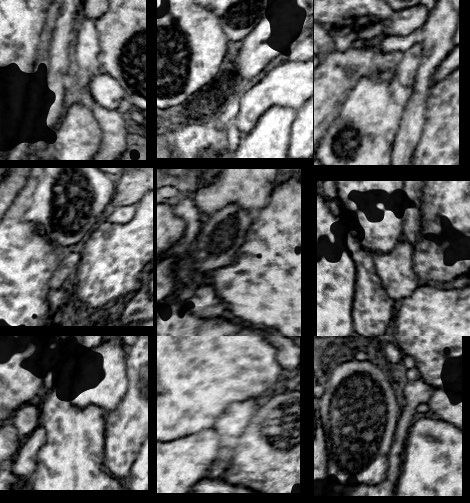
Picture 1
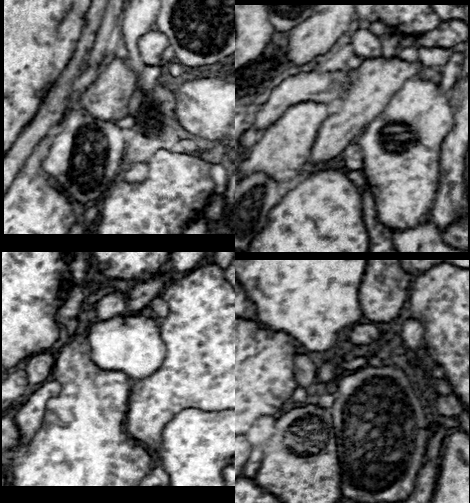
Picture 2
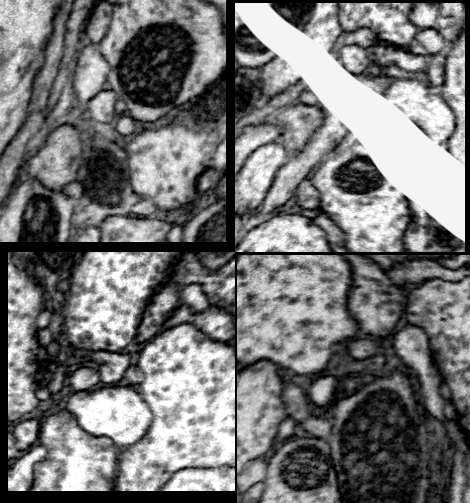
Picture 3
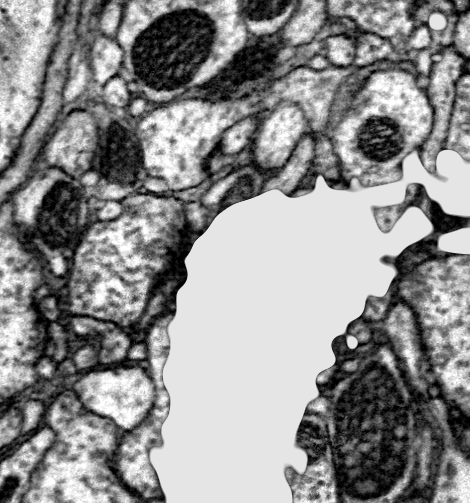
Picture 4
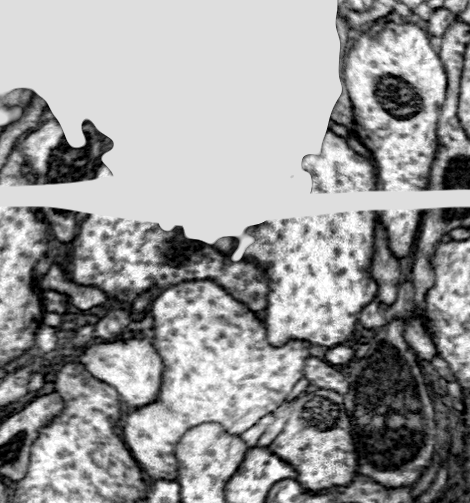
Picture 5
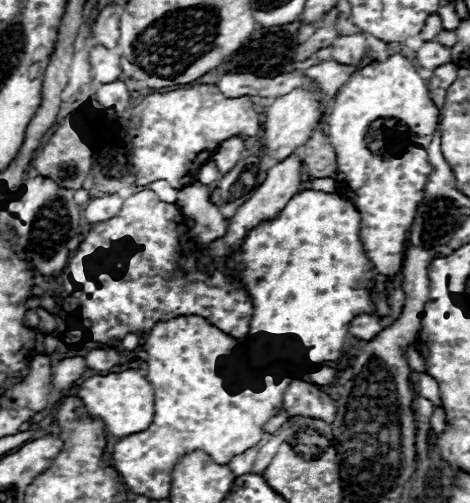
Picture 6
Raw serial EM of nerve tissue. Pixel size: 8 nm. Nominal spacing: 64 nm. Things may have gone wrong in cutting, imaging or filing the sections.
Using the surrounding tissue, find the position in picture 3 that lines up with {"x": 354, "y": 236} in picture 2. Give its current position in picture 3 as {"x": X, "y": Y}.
{"x": 329, "y": 262}

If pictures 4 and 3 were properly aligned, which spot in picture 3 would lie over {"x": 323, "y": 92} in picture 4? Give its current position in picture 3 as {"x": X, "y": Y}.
{"x": 308, "y": 127}

